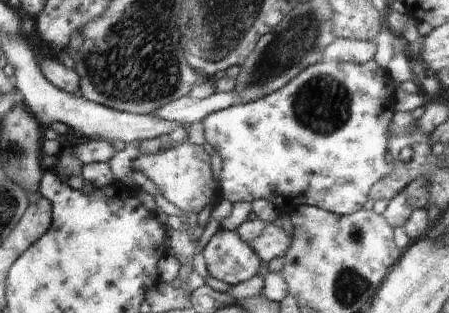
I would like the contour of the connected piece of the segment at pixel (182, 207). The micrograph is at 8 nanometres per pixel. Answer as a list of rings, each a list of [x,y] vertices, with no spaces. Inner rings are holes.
[[[190,142],[177,144],[172,149],[162,149],[155,154],[141,154],[137,160],[132,161],[132,169],[142,171],[155,184],[159,194],[183,221],[188,213],[199,214],[220,197],[218,179],[213,174],[210,155],[202,146]]]

